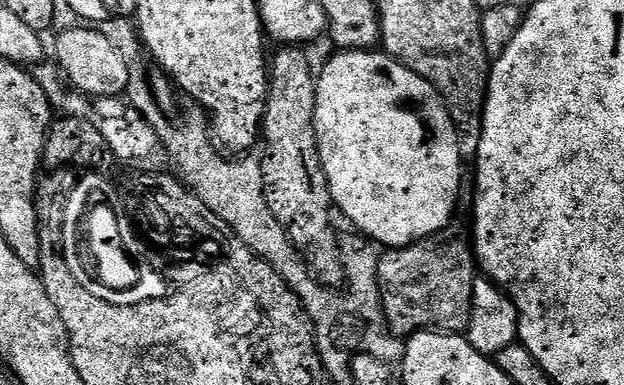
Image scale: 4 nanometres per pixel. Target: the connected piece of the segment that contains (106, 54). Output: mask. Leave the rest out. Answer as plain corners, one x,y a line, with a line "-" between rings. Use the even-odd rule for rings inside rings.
72,27
60,32
55,38
55,57
62,76
78,92
91,99
100,97
122,98
130,81
129,70
125,65
124,56
114,46
110,38
95,27

